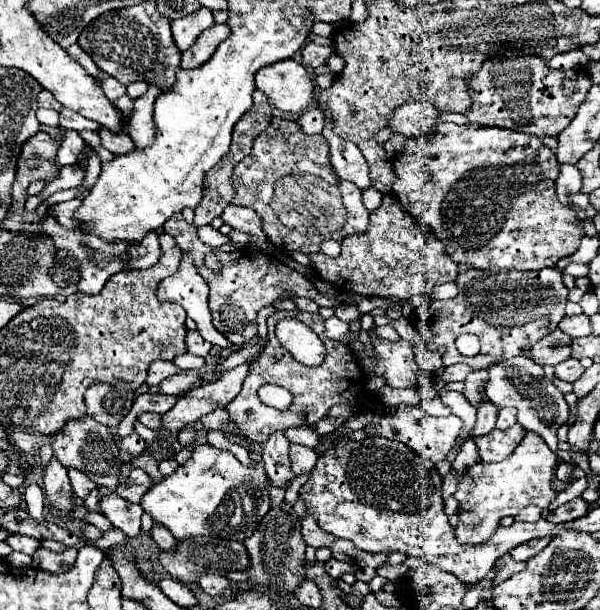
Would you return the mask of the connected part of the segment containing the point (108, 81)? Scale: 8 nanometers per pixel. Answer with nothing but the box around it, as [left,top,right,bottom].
[102,77,126,99]

